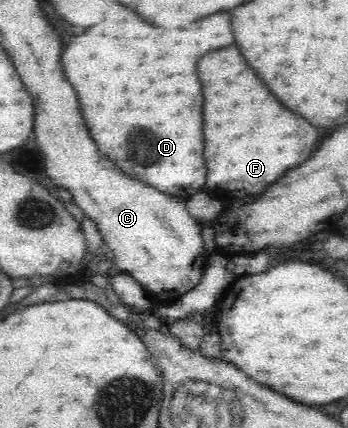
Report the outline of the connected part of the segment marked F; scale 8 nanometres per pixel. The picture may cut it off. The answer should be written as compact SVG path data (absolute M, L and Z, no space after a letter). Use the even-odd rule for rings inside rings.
M235 43L205 53L199 59L199 79L205 95L203 133L205 133L205 159L209 167L207 187L211 191L227 199L241 199L245 195L263 193L267 187L271 187L271 183L277 183L289 169L299 167L303 161L307 161L313 155L315 145L319 141L319 131L311 127L307 121L303 121L301 117L293 115L271 95L271 91L267 91L267 85L255 75L255 71L243 59Z

